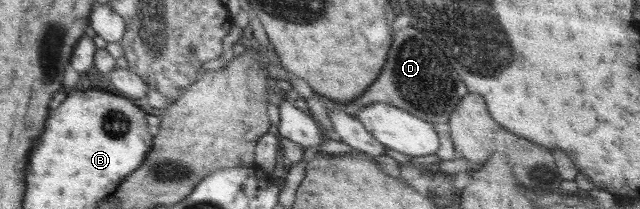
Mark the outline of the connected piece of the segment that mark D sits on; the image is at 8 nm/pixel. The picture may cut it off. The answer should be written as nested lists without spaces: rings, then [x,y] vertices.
[[[405,28],[401,32],[395,32],[393,46],[389,50],[389,58],[387,58],[377,82],[373,82],[373,86],[369,86],[369,90],[365,94],[348,103],[336,102],[316,94],[308,99],[307,106],[310,117],[315,120],[319,131],[325,136],[327,132],[334,130],[329,116],[330,108],[336,108],[355,116],[360,109],[376,102],[385,102],[401,110],[407,110],[409,114],[416,115],[417,118],[421,118],[429,125],[447,124],[450,114],[458,102],[467,95],[467,88],[455,86],[457,82],[459,82],[459,76],[449,66],[447,58],[435,46],[435,42],[429,42],[429,38],[425,38],[415,28]]]

